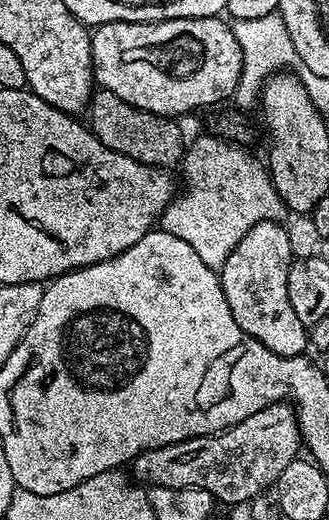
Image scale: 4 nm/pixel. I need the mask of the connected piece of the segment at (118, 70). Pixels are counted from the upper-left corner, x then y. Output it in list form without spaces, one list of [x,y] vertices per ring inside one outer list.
[[[193,16],[160,20],[152,24],[136,22],[112,22],[99,24],[93,29],[90,49],[94,59],[94,78],[98,88],[107,88],[140,110],[171,118],[182,118],[185,112],[218,104],[235,95],[242,73],[242,51],[236,42],[234,29],[218,16]]]

